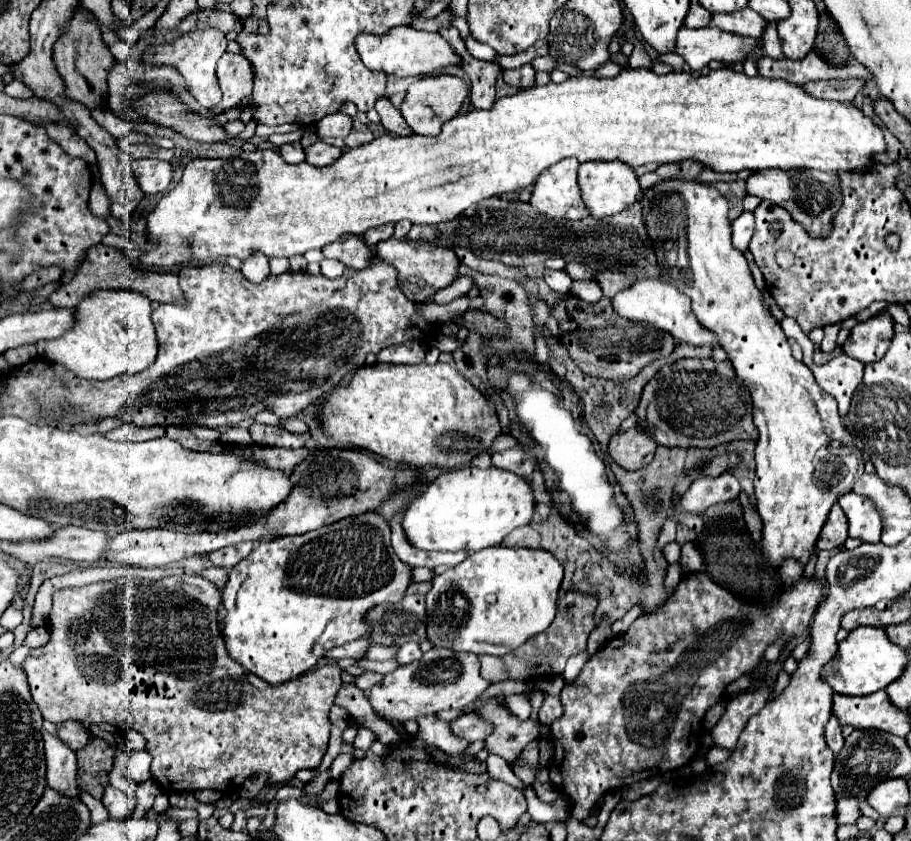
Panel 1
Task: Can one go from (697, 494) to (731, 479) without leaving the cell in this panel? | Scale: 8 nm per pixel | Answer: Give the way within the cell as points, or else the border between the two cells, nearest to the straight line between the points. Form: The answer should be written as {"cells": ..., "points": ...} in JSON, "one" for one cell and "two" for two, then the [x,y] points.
{"cells":"one","points":[[700,489]]}

